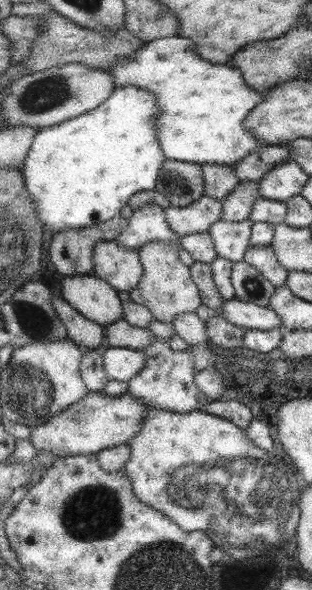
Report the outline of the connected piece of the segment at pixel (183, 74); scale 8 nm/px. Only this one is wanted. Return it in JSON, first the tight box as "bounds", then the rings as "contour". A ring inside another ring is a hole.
{"bounds":[109,36,268,166],"contour":[[[171,36],[159,38],[147,43],[133,56],[117,60],[117,63],[109,69],[117,87],[135,85],[151,90],[151,94],[157,94],[157,104],[159,104],[158,131],[160,143],[168,159],[192,163],[195,165],[219,164],[224,166],[236,165],[236,162],[243,160],[248,154],[258,148],[263,148],[265,143],[261,143],[255,138],[249,128],[245,126],[245,118],[249,112],[257,109],[261,102],[265,101],[268,92],[265,90],[259,94],[247,81],[241,70],[230,64],[219,65],[207,62],[201,58],[195,50],[196,46],[187,38]]]}

